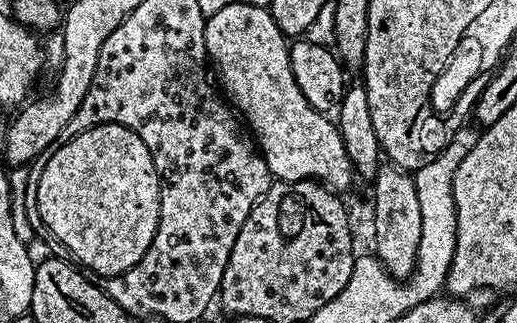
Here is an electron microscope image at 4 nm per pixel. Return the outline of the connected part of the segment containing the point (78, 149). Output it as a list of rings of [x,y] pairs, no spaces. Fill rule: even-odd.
[[[117,123],[95,124],[71,142],[58,145],[42,170],[33,198],[42,222],[54,238],[99,278],[119,275],[135,266],[147,252],[160,220],[160,180],[152,154],[133,130]]]

